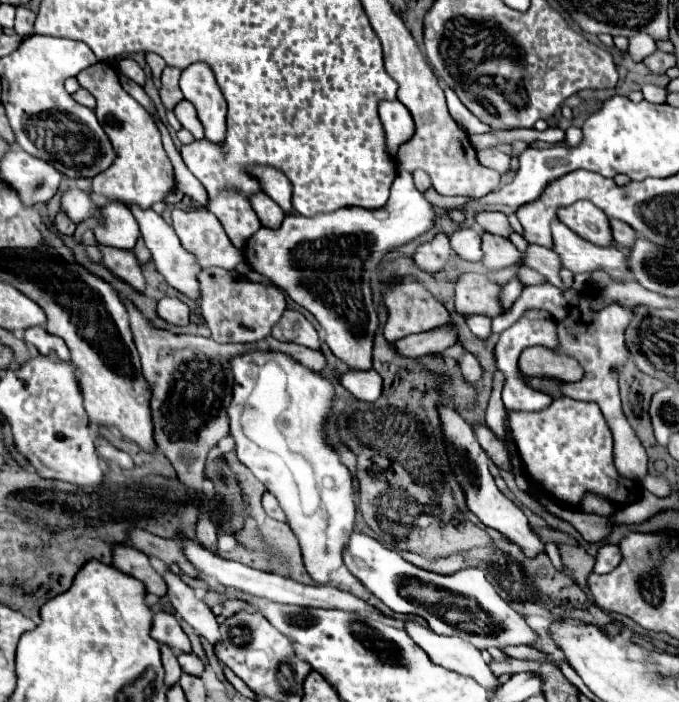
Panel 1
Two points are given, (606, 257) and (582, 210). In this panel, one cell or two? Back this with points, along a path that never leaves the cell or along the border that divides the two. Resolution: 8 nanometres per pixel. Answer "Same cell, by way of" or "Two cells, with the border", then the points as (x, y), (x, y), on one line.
Two cells, with the border (558, 221), (568, 226), (581, 238), (597, 246), (609, 247), (615, 244)

